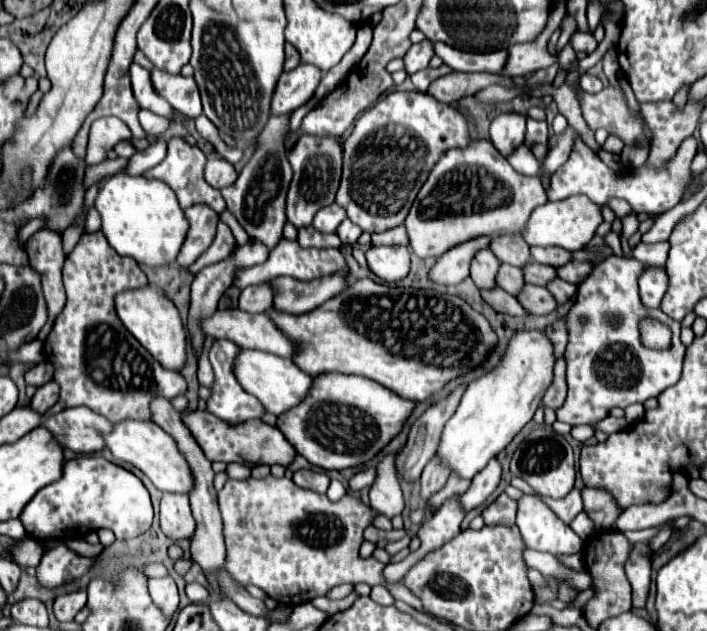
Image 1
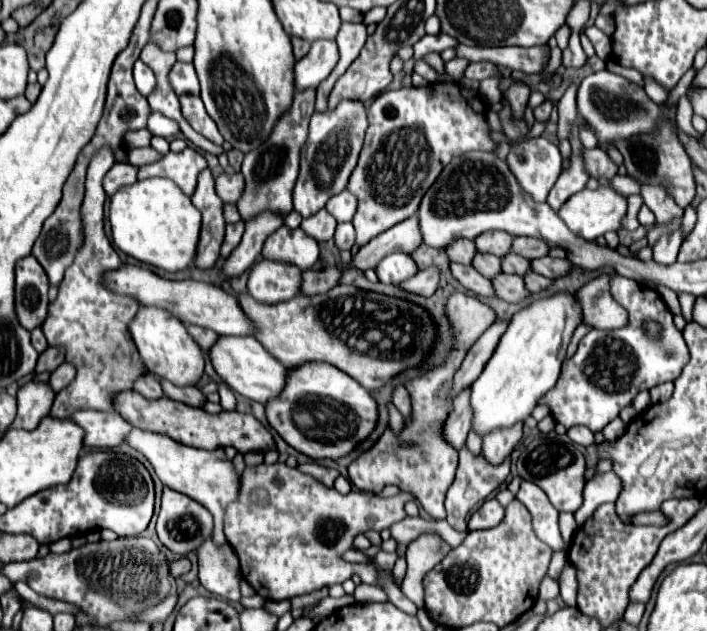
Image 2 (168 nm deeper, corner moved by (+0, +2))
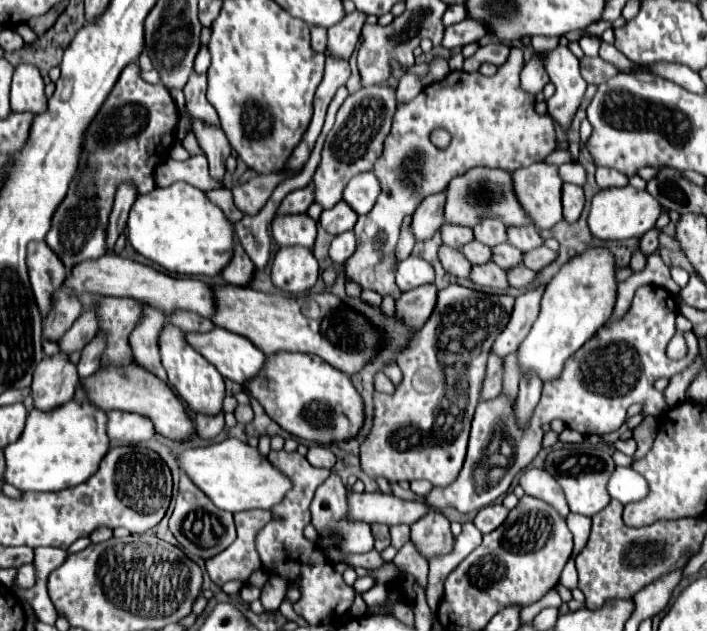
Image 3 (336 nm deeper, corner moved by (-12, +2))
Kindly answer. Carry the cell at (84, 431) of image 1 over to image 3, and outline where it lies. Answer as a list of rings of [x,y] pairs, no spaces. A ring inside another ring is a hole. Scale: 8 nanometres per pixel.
[[[108,411],[106,415],[106,433],[110,439],[120,439],[124,443],[140,443],[154,435],[152,421],[148,421],[146,417],[124,411]]]

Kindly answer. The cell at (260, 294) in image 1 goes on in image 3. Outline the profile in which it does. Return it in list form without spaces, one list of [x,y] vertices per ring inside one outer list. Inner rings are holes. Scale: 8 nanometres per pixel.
[[[280,249],[270,269],[272,285],[290,295],[304,295],[318,281],[318,261],[310,249]]]

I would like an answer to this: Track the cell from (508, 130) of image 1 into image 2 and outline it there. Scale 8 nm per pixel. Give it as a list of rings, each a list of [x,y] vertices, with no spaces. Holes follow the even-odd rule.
[[[514,81],[508,89],[502,91],[502,97],[510,103],[512,111],[514,111],[514,117],[522,117],[524,115],[524,109],[528,105],[528,97],[530,97],[530,87],[524,83],[524,81]]]

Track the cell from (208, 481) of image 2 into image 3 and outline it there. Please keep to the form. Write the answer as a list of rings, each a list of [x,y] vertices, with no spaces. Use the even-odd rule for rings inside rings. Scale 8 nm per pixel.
[[[226,439],[208,447],[184,449],[176,455],[176,461],[180,471],[186,473],[190,481],[198,489],[202,489],[216,507],[230,513],[256,507],[272,509],[290,489],[290,481],[282,477],[282,473],[274,465],[270,465],[268,459],[260,457],[258,449],[242,443],[240,439]]]

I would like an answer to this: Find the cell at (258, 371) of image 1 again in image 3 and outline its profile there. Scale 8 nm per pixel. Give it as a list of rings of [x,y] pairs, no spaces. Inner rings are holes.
[[[222,327],[212,333],[190,333],[188,343],[202,353],[220,373],[240,385],[258,377],[266,355],[242,335],[226,331]]]

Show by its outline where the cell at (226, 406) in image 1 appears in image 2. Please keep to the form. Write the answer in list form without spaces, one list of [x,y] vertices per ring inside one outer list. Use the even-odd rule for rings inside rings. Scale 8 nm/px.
[[[190,325],[190,327],[188,327],[188,333],[190,333],[190,337],[198,343],[198,347],[200,347],[202,351],[208,351],[208,349],[216,343],[216,339],[218,339],[218,335],[212,333],[212,329],[200,329],[198,325]]]

